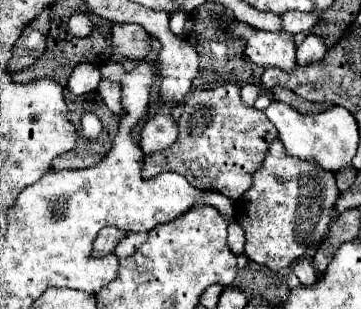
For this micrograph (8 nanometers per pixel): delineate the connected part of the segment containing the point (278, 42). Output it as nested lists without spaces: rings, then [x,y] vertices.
[[[240,21],[232,23],[230,33],[236,37],[246,37],[246,57],[252,59],[254,65],[262,69],[278,67],[286,73],[292,73],[292,69],[296,69],[296,45],[292,33],[268,33]]]

